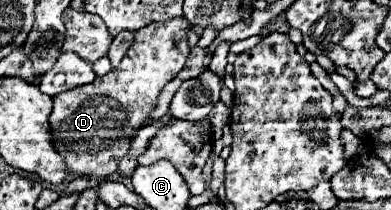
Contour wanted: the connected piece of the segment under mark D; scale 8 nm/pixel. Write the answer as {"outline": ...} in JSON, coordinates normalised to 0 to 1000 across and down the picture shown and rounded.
{"outline":[[[471,81],[384,110],[343,148],[343,195],[302,329],[251,367],[230,405],[179,424],[138,462],[138,519],[128,548],[133,662],[148,729],[169,757],[179,833],[276,843],[302,805],[307,757],[332,710],[338,624],[368,595],[414,414],[471,319],[486,233],[481,148],[486,100]]]}

